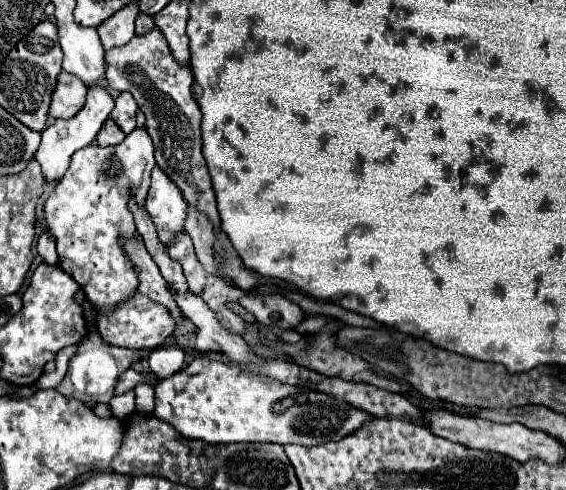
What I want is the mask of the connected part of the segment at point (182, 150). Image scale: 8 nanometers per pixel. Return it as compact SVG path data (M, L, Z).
M154 28L142 36L134 36L126 46L122 48L114 48L106 52L106 80L114 90L126 90L134 96L138 108L144 112L146 116L146 130L154 142L154 156L156 156L156 164L162 168L162 172L166 172L166 176L182 190L182 196L188 204L192 204L198 212L206 214L208 220L214 226L214 234L220 232L220 216L216 212L216 194L212 190L212 182L210 182L210 174L206 168L206 160L202 156L202 138L200 138L200 106L196 104L196 100L192 98L192 70L188 64L180 64L174 54L170 52L170 46L164 38L164 34Z

